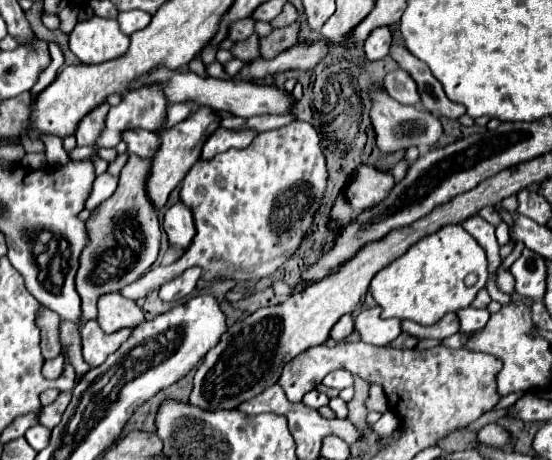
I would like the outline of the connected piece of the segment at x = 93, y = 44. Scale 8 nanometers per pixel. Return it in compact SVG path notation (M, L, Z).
M90 17L80 21L68 35L70 51L86 65L116 59L128 51L130 39L120 31L118 21Z

